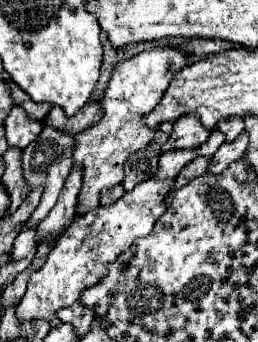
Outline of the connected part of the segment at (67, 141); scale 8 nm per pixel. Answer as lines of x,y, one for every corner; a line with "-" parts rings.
45,127
41,131
41,135
23,151
23,179
25,179
25,183
31,189
35,189
35,187
45,187
45,189
43,189
39,207
33,211
33,215
25,223
21,223
21,229
37,227
47,217
47,213
53,209
53,205
57,203
57,197
65,183
65,177
71,173
71,167
73,167
73,159
71,159
73,143
75,141
71,135
65,135
53,127

